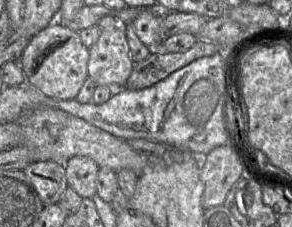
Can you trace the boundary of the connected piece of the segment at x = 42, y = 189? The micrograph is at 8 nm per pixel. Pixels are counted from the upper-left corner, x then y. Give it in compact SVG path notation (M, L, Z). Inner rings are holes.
M33 162L23 169L44 206L57 204L68 184L63 163Z

